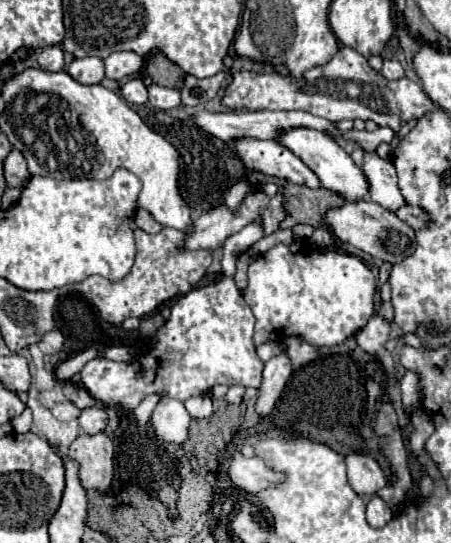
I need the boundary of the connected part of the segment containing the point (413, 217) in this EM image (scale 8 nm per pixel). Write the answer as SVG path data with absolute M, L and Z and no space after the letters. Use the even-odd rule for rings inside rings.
M405 205L397 211L397 217L403 219L405 223L409 223L415 231L419 229L425 229L425 225L429 223L429 215L421 209L421 207L411 207L411 205Z

